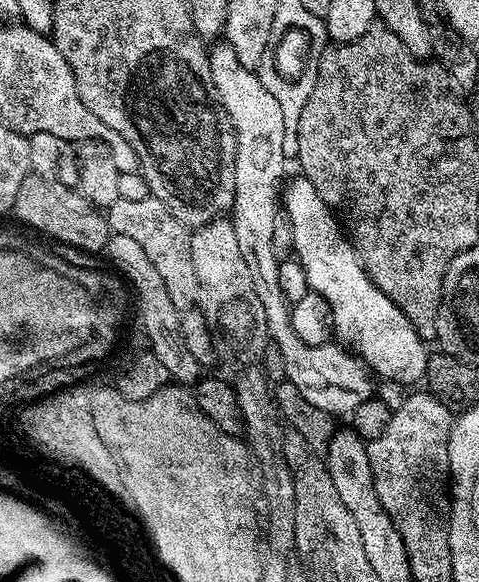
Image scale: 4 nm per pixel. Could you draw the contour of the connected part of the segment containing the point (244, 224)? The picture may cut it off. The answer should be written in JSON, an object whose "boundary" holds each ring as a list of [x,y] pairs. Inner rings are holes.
{"boundary":[[[225,41],[215,42],[208,54],[214,95],[228,113],[238,142],[236,193],[232,208],[234,232],[236,241],[240,241],[250,260],[250,268],[254,270],[256,297],[260,297],[260,305],[264,305],[269,338],[280,347],[284,355],[286,379],[300,389],[300,397],[304,397],[304,401],[316,405],[316,409],[324,409],[324,413],[329,415],[349,416],[360,401],[368,401],[375,394],[370,384],[371,372],[357,355],[337,342],[320,345],[305,343],[296,333],[290,315],[292,307],[280,285],[280,255],[275,250],[274,239],[280,235],[280,192],[284,187],[282,174],[288,163],[284,153],[284,109],[280,109],[280,101],[264,89],[257,74],[240,63],[233,45]]]}

